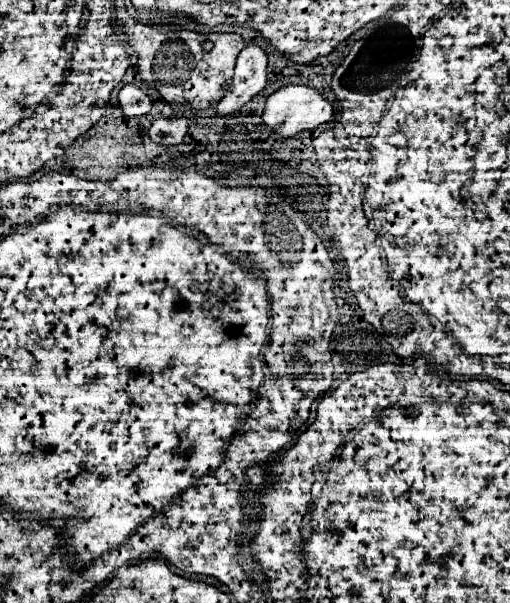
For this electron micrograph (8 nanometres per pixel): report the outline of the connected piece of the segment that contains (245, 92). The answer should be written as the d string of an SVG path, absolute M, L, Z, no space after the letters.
M256 44L246 46L236 62L236 72L232 78L234 90L224 94L224 98L218 102L216 116L236 114L246 102L260 94L266 86L266 66L268 66L266 52Z

